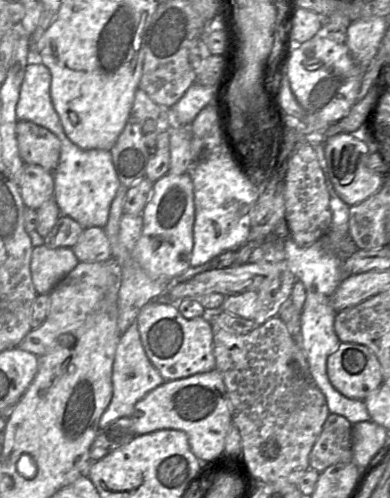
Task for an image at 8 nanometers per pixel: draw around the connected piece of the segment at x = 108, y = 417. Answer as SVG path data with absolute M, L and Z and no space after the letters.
M133 323L121 336L117 346L112 366L112 397L111 401L100 417L99 429L122 417L130 417L135 404L147 393L163 384L165 380L149 361L143 348L137 323Z

